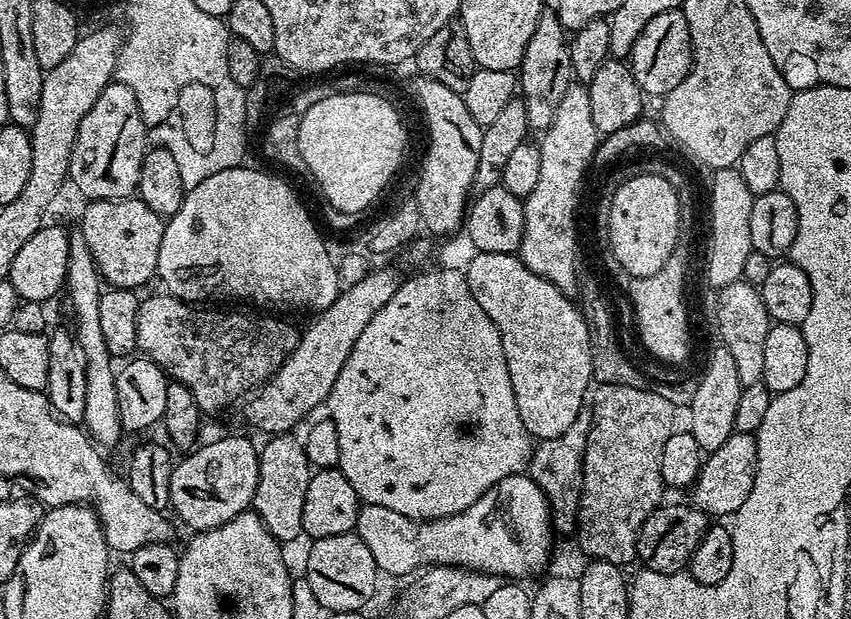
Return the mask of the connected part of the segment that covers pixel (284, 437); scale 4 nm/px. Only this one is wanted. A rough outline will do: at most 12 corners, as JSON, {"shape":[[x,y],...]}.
{"shape":[[296,434],[259,449],[251,507],[276,540],[303,533],[314,465]]}

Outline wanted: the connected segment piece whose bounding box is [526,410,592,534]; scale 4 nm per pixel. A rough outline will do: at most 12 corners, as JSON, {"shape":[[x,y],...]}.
{"shape":[[592,413],[532,449],[555,531],[576,531]]}

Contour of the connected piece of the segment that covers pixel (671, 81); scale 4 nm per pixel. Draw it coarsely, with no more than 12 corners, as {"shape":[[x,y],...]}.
{"shape":[[683,11],[646,22],[630,67],[645,97],[663,98],[692,68]]}

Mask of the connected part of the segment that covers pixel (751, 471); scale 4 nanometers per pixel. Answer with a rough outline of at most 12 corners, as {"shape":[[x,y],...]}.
{"shape":[[733,432],[703,457],[690,492],[712,518],[750,498],[758,446]]}

